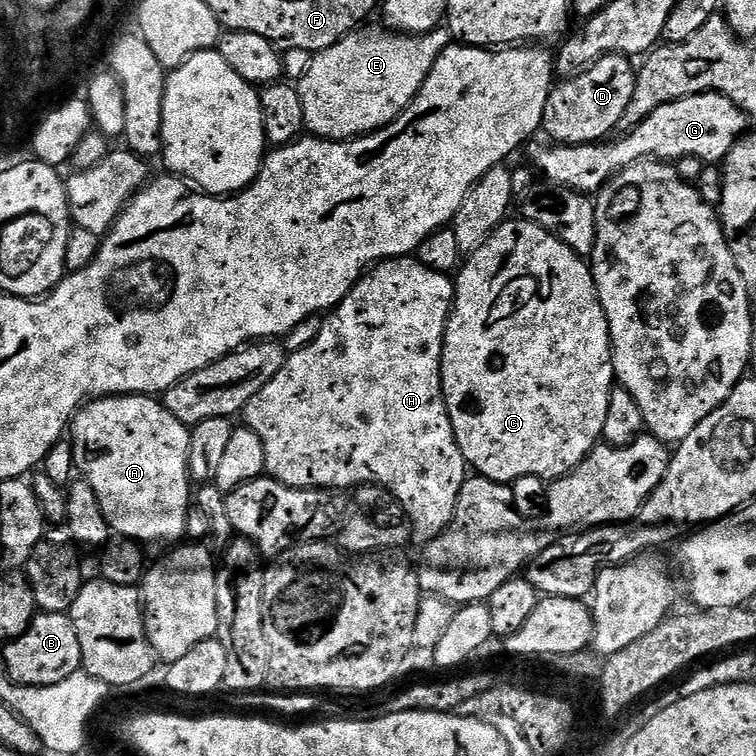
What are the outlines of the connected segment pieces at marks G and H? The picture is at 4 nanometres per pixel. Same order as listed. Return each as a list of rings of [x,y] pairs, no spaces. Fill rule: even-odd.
[[[703,92],[658,106],[658,110],[654,110],[654,114],[650,114],[650,118],[646,118],[637,128],[617,135],[611,142],[548,146],[552,148],[543,148],[532,142],[527,145],[526,153],[532,159],[531,167],[547,183],[561,184],[575,192],[595,194],[613,176],[634,166],[639,160],[675,162],[693,156],[705,164],[720,164],[728,157],[737,140],[749,131],[748,127],[748,115],[737,104],[730,102],[730,98],[717,92]]]
[[[397,256],[394,260],[381,260],[379,264],[368,269],[360,277],[355,286],[342,298],[342,302],[323,317],[324,325],[318,330],[318,338],[312,344],[291,353],[285,359],[282,370],[250,398],[242,413],[243,423],[258,438],[262,438],[262,450],[266,452],[265,473],[271,479],[282,482],[287,488],[322,488],[325,490],[353,490],[361,486],[375,486],[387,495],[393,496],[400,504],[404,517],[408,520],[410,536],[420,546],[427,546],[432,540],[446,531],[449,522],[454,518],[454,510],[458,502],[458,494],[466,479],[464,455],[454,438],[454,426],[450,422],[450,414],[446,410],[440,363],[444,349],[444,332],[448,328],[448,317],[452,315],[452,302],[456,298],[456,285],[453,277],[446,272],[430,270],[430,266],[422,266],[422,262],[412,256]]]

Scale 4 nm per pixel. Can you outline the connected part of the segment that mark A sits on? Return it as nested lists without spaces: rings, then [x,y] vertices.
[[[148,394],[93,398],[73,416],[70,443],[76,472],[98,494],[102,514],[115,535],[135,540],[141,546],[172,546],[185,539],[184,526],[194,500],[194,484],[188,475],[190,428],[178,422],[159,399]]]

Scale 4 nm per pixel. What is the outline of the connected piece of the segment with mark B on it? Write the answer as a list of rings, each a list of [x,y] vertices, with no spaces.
[[[40,612],[26,634],[7,641],[3,648],[2,659],[10,679],[22,686],[54,686],[82,668],[82,646],[78,646],[74,622],[71,615],[63,612]]]

